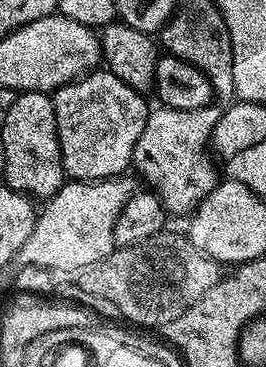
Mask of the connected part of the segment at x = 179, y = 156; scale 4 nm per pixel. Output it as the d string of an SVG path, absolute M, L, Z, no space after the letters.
M170 106L150 109L143 136L135 144L132 169L150 182L146 183L163 199L170 215L188 215L217 186L219 175L213 167L215 158L210 150L213 129L221 115L215 106L194 110L176 110Z

